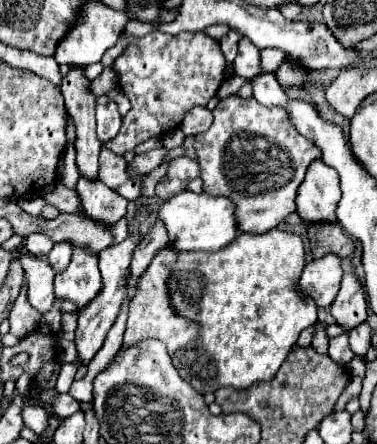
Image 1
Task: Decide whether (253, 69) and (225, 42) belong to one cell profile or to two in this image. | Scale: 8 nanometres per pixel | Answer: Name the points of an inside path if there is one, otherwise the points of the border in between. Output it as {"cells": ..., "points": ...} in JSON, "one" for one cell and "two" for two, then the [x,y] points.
{"cells":"two","points":[[232,64],[238,52],[239,40],[243,36]]}

